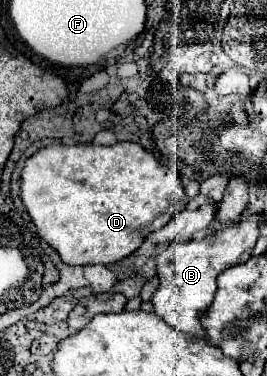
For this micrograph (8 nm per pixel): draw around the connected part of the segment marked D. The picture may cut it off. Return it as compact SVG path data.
M117 142L113 146L99 144L51 144L37 150L25 164L21 174L21 200L37 226L37 234L47 240L63 258L75 266L113 264L131 256L143 240L167 224L185 204L187 194L175 168L163 166L141 144Z

